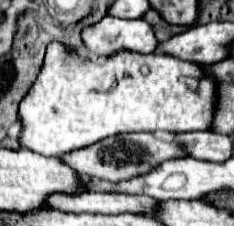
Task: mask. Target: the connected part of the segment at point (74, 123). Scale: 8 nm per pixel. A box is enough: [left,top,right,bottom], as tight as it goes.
[20,43,216,157]

